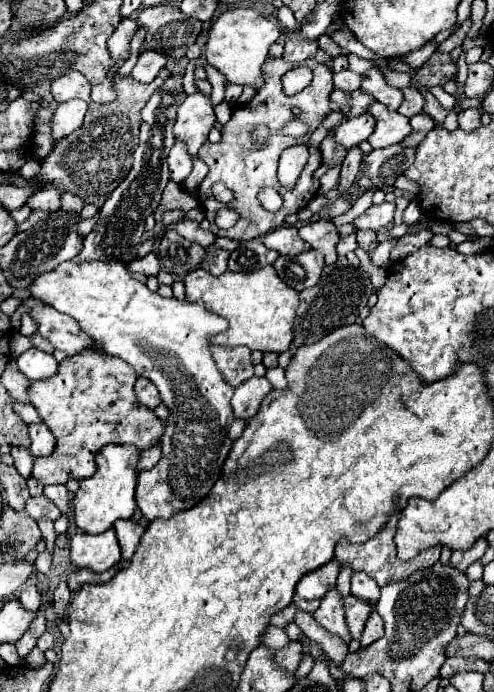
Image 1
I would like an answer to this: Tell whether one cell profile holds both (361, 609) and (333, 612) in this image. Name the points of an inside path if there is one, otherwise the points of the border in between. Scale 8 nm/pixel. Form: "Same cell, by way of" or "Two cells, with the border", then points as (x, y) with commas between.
Two cells, with the border (345, 598), (344, 607), (346, 610), (346, 621), (352, 638)

